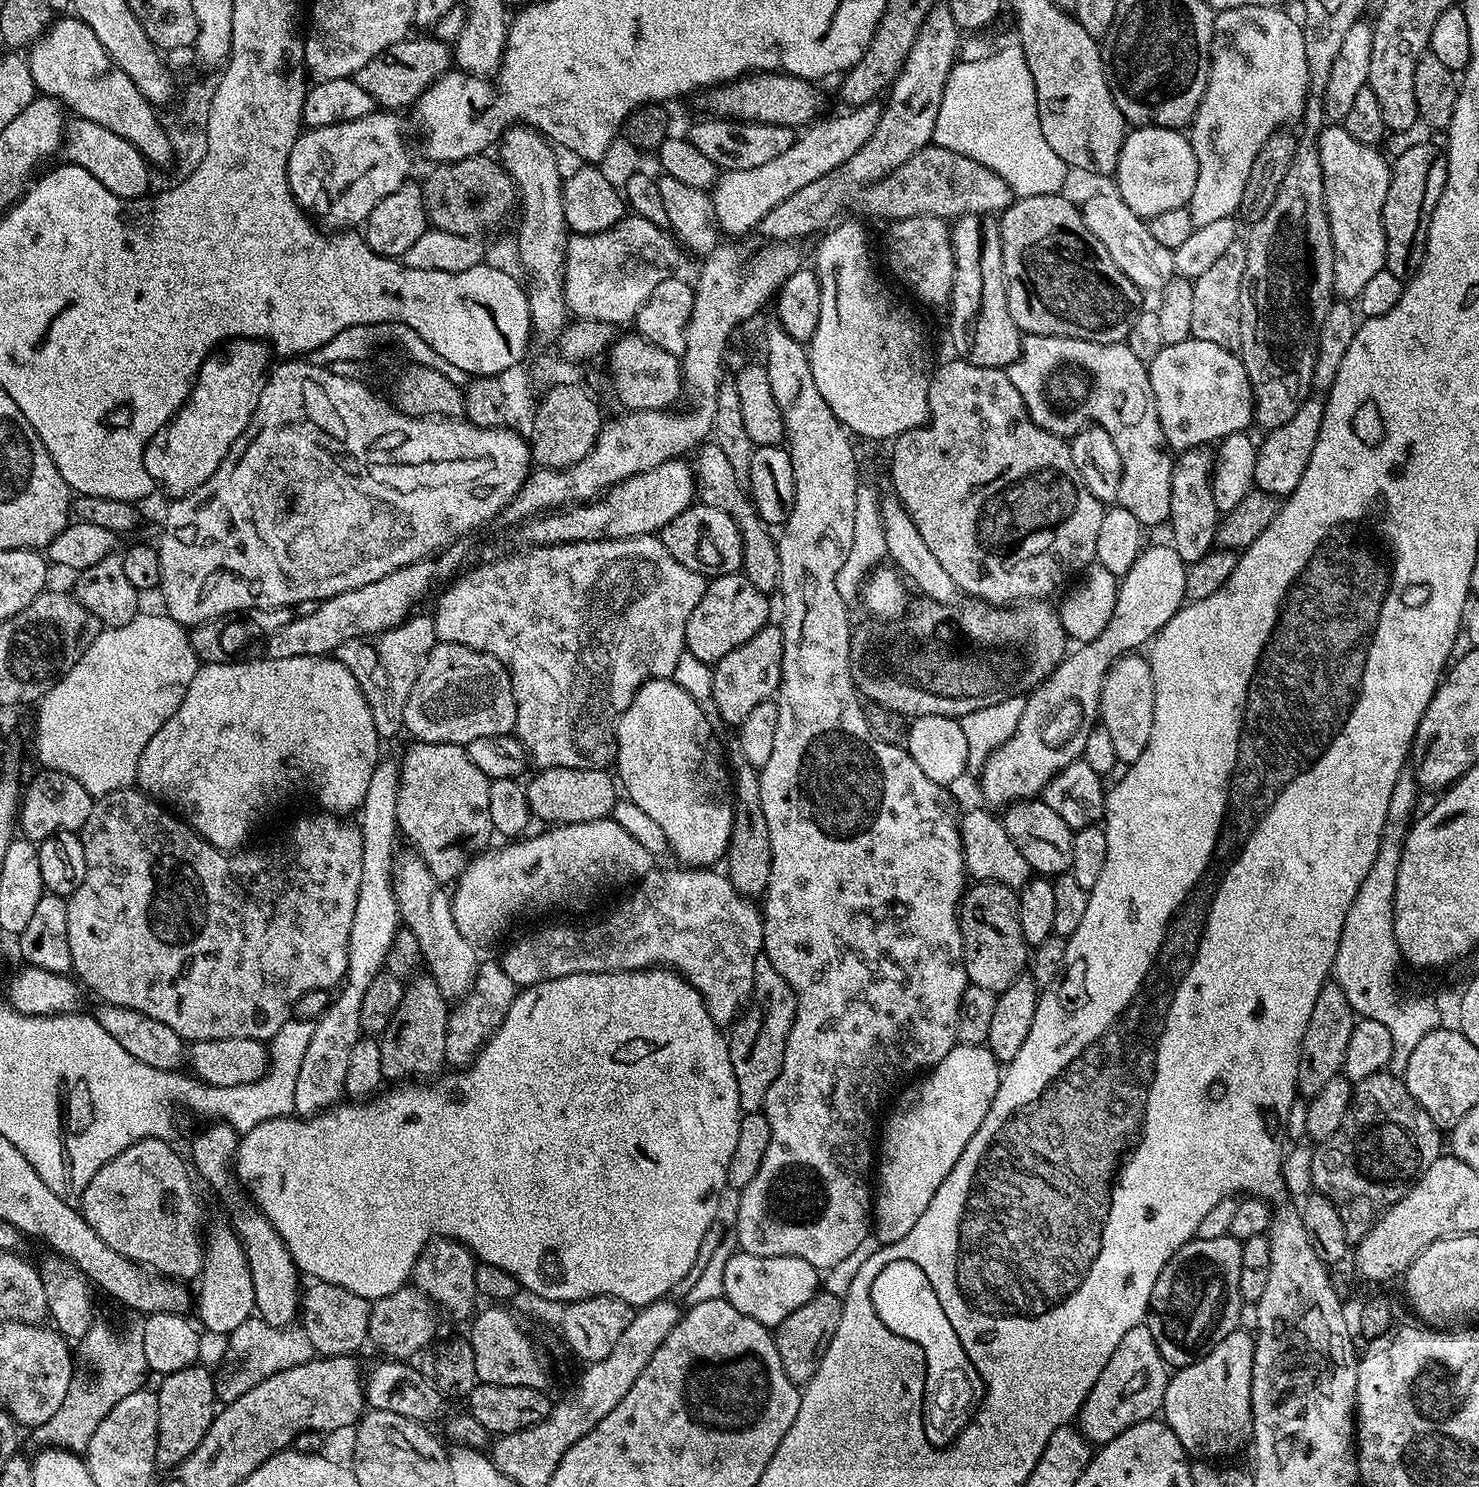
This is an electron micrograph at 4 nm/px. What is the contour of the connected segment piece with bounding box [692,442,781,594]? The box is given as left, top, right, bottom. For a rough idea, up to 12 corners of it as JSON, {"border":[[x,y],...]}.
{"border":[[712,443],[695,453],[701,503],[742,534],[742,574],[765,594],[779,585],[777,541]]}

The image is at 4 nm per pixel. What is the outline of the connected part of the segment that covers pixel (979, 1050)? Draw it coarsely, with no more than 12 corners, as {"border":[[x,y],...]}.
{"border":[[957,1043],[878,1136],[870,1225],[906,1238],[994,1102],[1002,1065]]}

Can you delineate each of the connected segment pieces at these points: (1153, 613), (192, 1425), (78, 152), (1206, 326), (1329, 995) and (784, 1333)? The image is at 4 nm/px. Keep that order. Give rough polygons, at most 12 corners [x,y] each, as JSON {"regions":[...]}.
{"regions":[[[1145,547],[1113,614],[1027,693],[978,772],[985,805],[1039,797],[1085,755],[1100,688],[1184,607],[1175,547]],[[203,1363],[163,1377],[157,1469],[179,1469],[218,1411]],[[67,121],[62,156],[120,200],[140,199],[152,172],[120,135]],[[1246,247],[1194,280],[1191,339],[1235,349]],[[1325,983],[1300,1047],[1301,1097],[1341,1075],[1354,1013]],[[820,1290],[776,1325],[782,1370],[812,1381],[844,1301]]]}

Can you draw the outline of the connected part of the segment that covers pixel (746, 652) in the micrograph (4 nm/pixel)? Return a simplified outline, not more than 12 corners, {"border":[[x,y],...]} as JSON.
{"border":[[767,623],[712,670],[710,704],[738,726],[780,691],[783,631]]}

